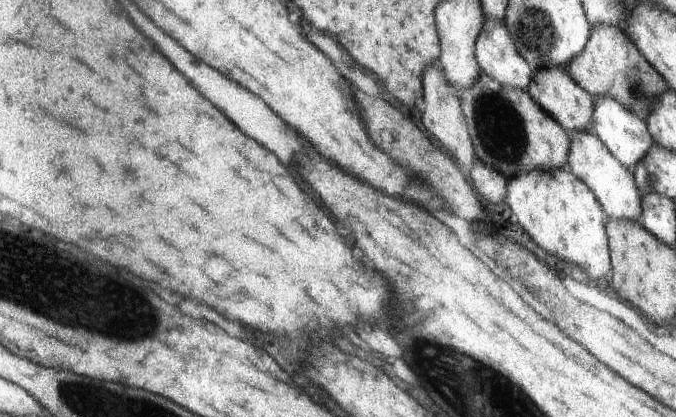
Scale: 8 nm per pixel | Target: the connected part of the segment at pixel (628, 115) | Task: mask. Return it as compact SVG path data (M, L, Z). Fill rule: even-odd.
M600 97L597 100L594 133L603 141L604 146L628 168L639 164L652 150L654 144L647 122L631 108L612 97Z

